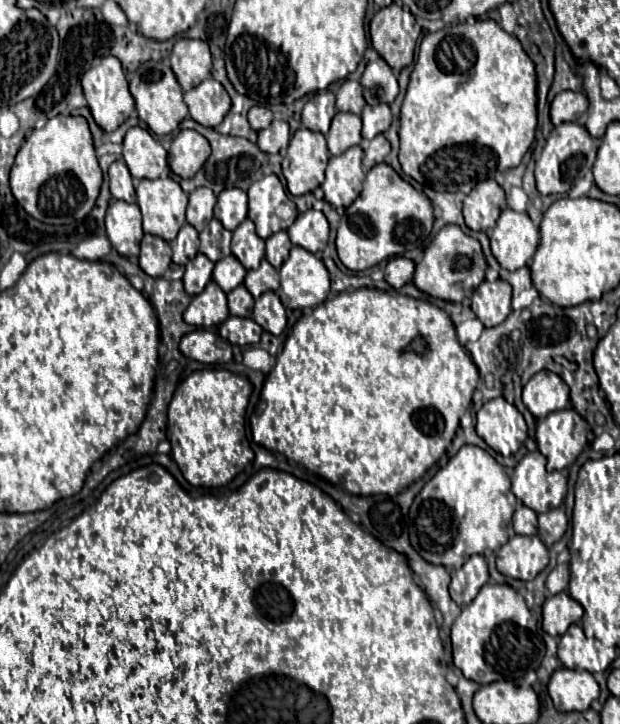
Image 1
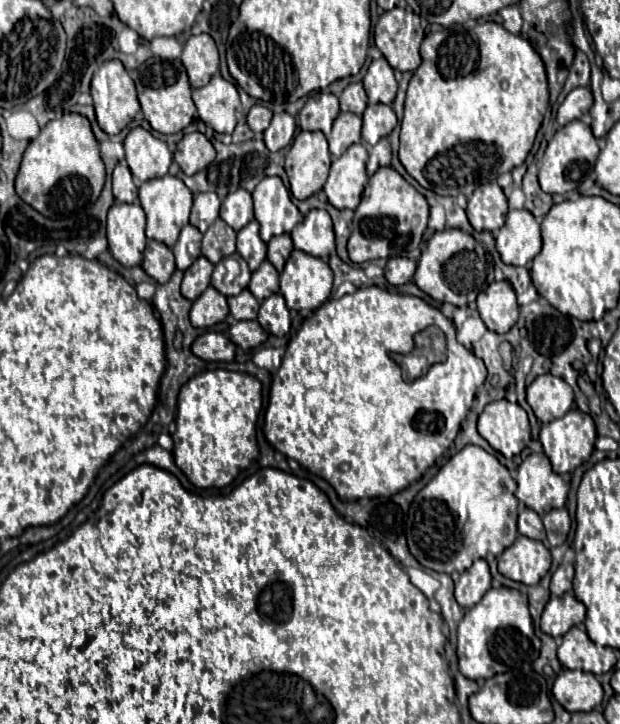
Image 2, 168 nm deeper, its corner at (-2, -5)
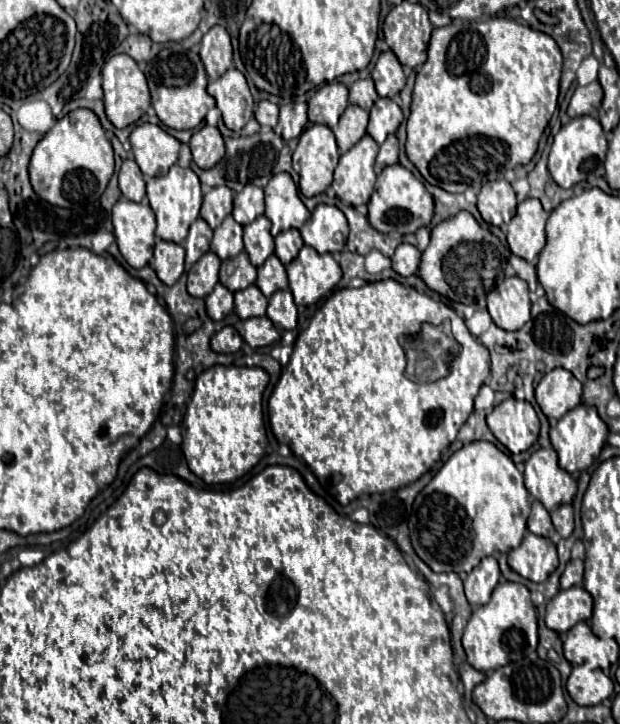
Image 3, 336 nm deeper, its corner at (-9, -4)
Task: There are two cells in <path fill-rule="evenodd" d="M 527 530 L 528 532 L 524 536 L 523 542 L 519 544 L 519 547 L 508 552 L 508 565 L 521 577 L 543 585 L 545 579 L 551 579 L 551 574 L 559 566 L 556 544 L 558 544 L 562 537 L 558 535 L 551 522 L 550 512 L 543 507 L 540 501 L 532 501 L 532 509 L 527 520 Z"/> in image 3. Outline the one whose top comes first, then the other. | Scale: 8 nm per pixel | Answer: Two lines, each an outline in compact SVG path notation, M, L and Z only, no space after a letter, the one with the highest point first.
M536 500L532 501L532 509L527 520L527 530L540 537L546 537L553 544L558 544L562 538L558 535L557 530L551 522L550 512L543 507L540 501Z
M527 532L519 547L508 552L508 565L521 577L543 585L559 566L557 554L552 541Z

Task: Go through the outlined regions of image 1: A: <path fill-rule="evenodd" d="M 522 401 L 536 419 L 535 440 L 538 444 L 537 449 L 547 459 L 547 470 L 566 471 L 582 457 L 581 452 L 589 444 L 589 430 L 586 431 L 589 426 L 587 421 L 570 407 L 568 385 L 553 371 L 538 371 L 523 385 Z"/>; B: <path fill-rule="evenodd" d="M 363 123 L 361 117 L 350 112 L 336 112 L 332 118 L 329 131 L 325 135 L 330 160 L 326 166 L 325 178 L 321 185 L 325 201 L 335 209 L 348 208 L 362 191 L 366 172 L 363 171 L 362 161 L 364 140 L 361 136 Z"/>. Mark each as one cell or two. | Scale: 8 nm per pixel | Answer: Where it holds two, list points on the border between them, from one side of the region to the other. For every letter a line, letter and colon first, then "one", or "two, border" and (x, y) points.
A: two, border (569, 407), (554, 410), (536, 421)
B: two, border (361, 146), (356, 144), (340, 154), (331, 156)

